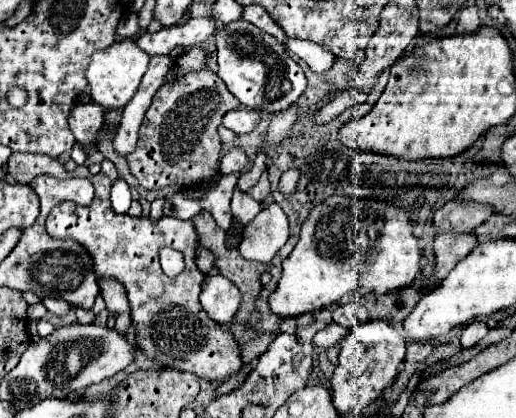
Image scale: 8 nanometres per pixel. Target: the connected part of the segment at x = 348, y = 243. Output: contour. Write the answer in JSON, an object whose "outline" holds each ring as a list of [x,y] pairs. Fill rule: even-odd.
{"outline":[[[329,198],[325,204],[317,204],[309,218],[301,228],[301,238],[289,258],[283,262],[283,272],[277,282],[275,292],[269,296],[269,312],[281,318],[293,318],[307,312],[317,312],[323,306],[331,306],[345,298],[347,294],[387,294],[393,290],[407,288],[413,284],[415,276],[419,274],[419,260],[421,250],[417,246],[417,238],[413,238],[413,224],[409,222],[409,214],[405,210],[391,210],[389,206],[381,204],[375,208],[383,208],[385,222],[371,222],[371,210],[363,202],[355,204],[351,198]]]}

